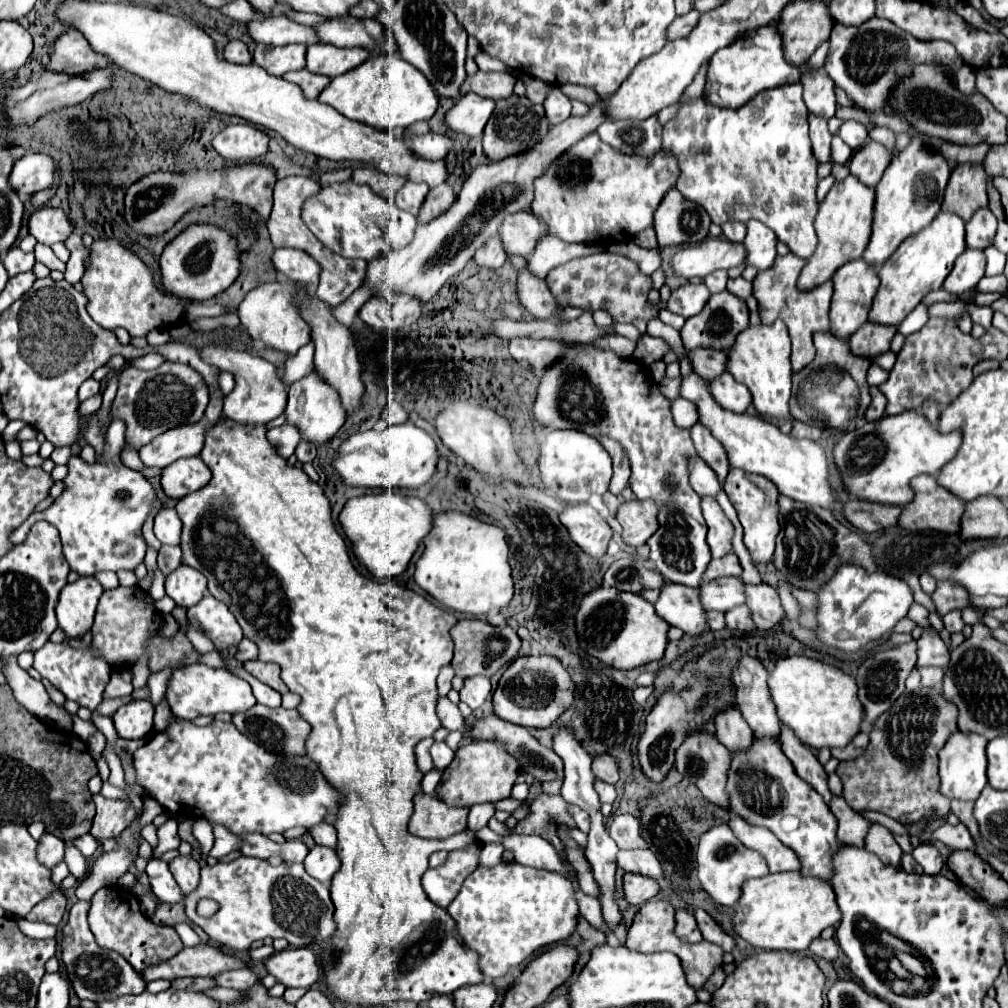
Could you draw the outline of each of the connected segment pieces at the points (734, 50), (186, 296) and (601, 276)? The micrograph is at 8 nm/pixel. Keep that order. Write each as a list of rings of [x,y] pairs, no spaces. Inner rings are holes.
[[[774,24],[758,28],[736,40],[734,44],[718,50],[708,64],[704,98],[708,104],[718,108],[740,108],[752,100],[758,92],[768,88],[778,88],[784,84],[794,84],[800,80],[800,68],[784,60],[780,34]]]
[[[194,224],[164,248],[160,256],[160,280],[166,292],[180,300],[210,300],[236,280],[240,272],[238,258],[240,252],[236,248],[236,240],[228,232],[212,224]]]
[[[600,252],[568,260],[548,274],[548,288],[552,290],[560,306],[574,306],[588,312],[608,310],[614,322],[650,322],[660,312],[660,304],[650,304],[648,300],[648,292],[652,290],[652,278],[642,274],[634,260],[612,252]]]

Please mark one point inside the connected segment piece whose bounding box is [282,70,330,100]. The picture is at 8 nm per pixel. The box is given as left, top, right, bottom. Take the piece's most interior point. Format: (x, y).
(312, 84)

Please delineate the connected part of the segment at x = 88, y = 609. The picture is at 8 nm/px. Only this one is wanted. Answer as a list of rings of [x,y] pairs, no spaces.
[[[94,576],[78,578],[72,584],[66,584],[60,592],[56,606],[58,626],[66,632],[66,638],[76,638],[86,634],[92,628],[98,600],[104,588]]]

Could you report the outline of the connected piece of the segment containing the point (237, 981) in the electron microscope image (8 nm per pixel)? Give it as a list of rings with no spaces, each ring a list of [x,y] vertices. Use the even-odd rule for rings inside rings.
[[[242,968],[242,970],[230,970],[230,972],[216,976],[216,982],[218,982],[218,986],[226,986],[226,988],[234,988],[234,990],[248,990],[256,982],[260,982],[260,978],[250,968]]]

